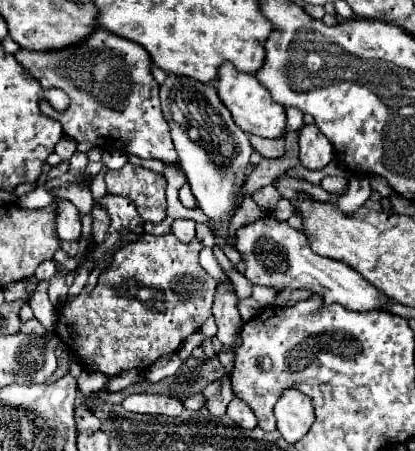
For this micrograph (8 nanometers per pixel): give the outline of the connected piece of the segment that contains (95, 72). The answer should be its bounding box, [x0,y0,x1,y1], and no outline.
[16,28,178,166]

